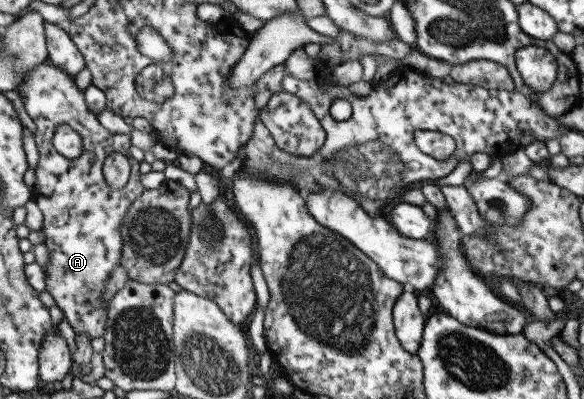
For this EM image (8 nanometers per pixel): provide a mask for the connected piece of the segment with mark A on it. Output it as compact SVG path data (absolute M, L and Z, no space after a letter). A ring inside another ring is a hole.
M49 57L44 63L33 67L25 80L17 87L16 91L23 99L24 109L36 124L35 142L39 151L39 160L36 169L36 184L33 192L34 201L44 215L43 233L49 253L49 263L46 274L46 290L55 299L56 306L64 312L68 324L76 333L88 334L91 339L100 337L106 329L108 321L108 303L101 301L101 295L105 290L106 280L122 261L122 219L128 213L128 209L136 202L136 199L144 193L141 184L139 164L129 154L130 133L118 134L108 131L97 118L97 114L91 112L85 102L83 91L76 87L74 75L68 75L60 71ZM62 124L69 125L83 141L82 156L76 159L64 157L53 146L53 135L57 127ZM111 153L121 153L130 159L131 175L124 188L110 188L103 175L104 160Z

